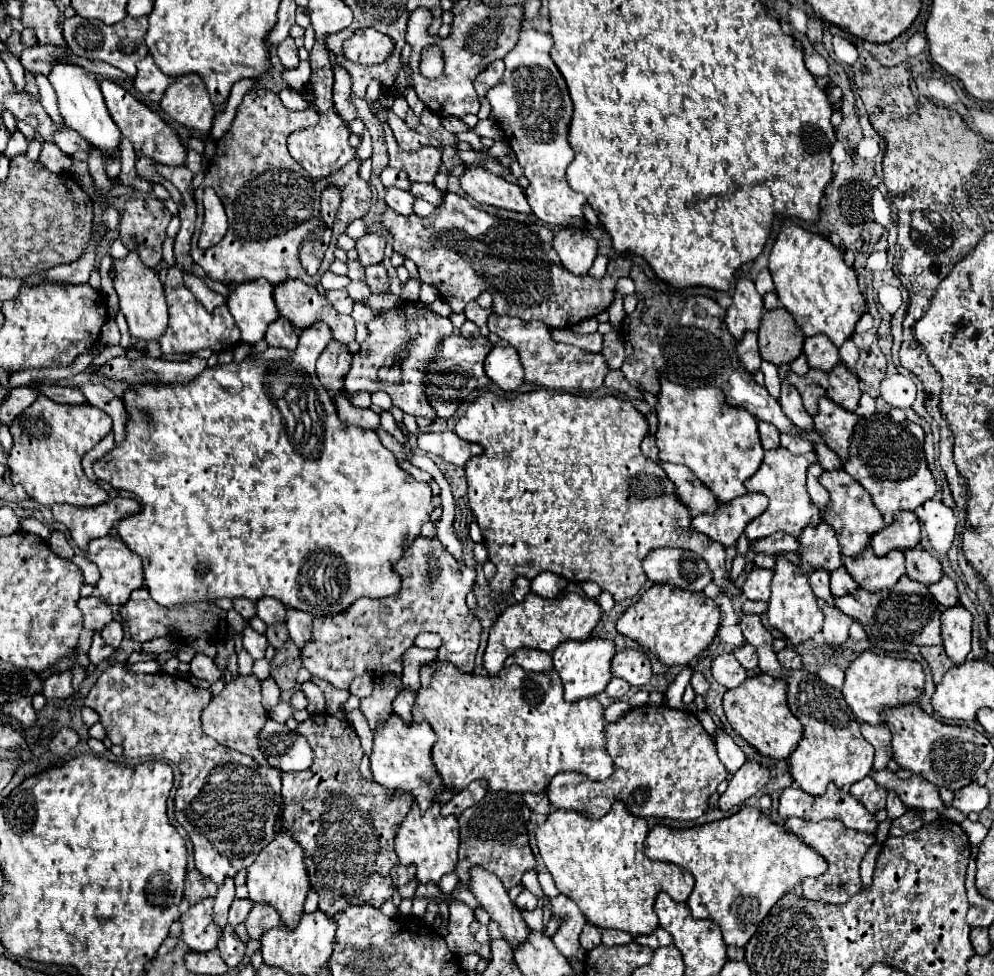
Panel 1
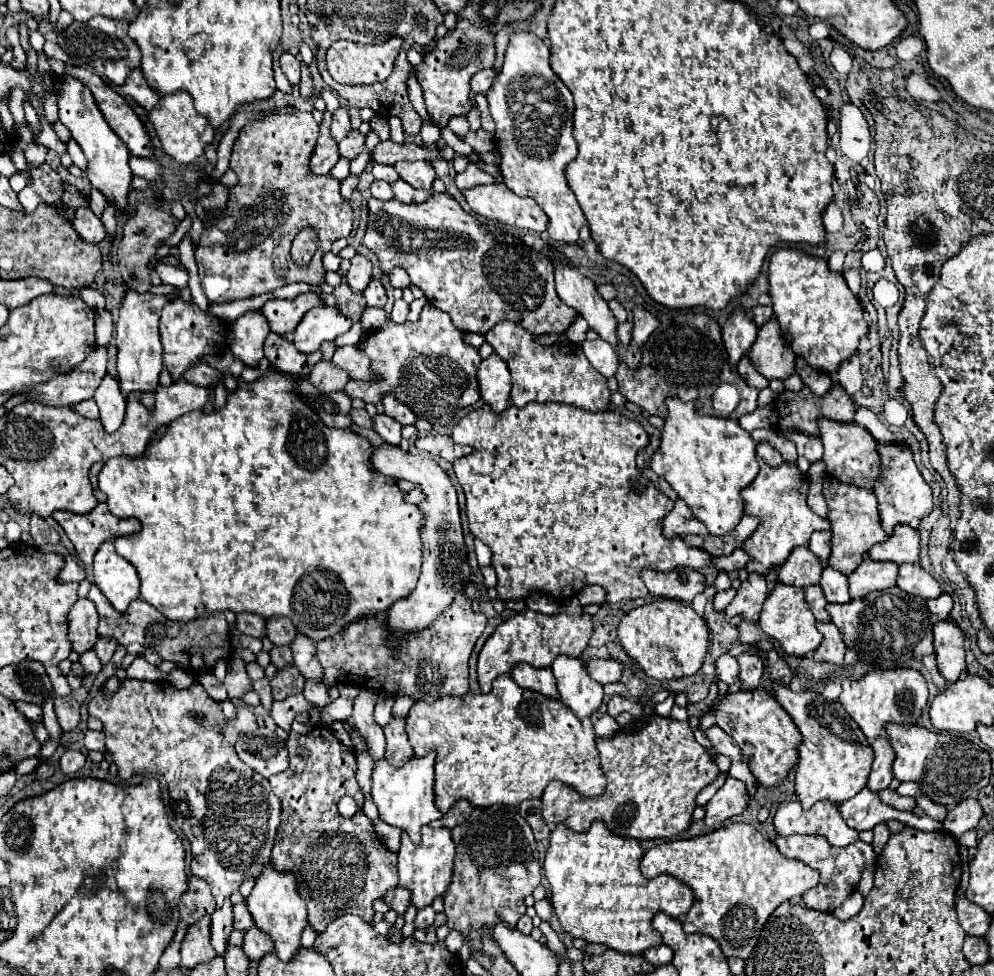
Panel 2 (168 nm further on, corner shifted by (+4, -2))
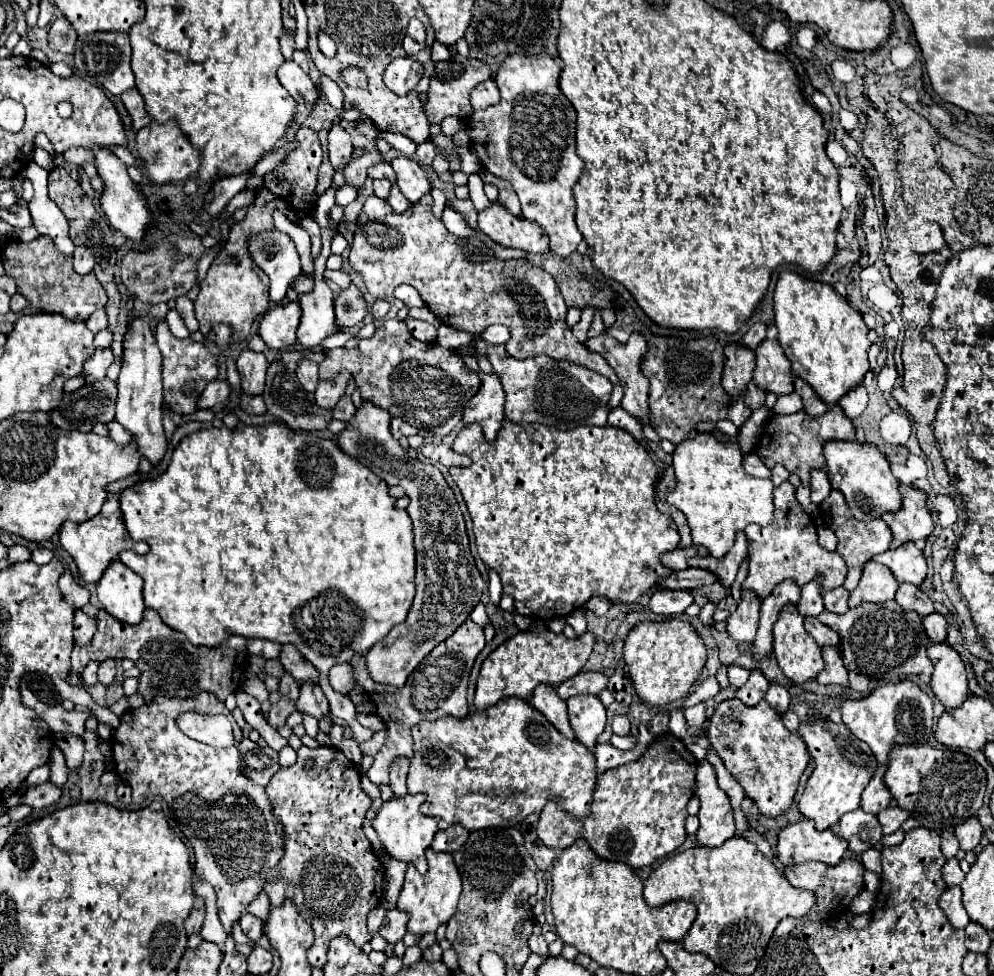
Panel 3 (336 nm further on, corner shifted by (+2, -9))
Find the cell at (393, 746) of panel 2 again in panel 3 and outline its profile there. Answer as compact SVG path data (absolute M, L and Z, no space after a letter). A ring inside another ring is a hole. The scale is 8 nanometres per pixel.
M394 758L390 764L390 788L394 790L394 796L404 796L406 794L406 774L410 768L408 758Z

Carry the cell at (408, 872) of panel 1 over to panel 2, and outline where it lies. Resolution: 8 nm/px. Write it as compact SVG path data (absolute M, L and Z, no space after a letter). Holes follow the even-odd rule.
M396 887L390 893L386 893L384 903L390 909L394 909L398 915L404 915L406 913L406 907L410 905L410 891L408 889L402 889L402 887Z

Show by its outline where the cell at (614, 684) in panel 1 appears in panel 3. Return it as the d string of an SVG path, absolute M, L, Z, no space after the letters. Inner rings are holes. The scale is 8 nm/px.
M624 714L624 716L616 716L610 726L612 726L612 732L614 732L614 734L626 736L626 734L630 732L630 718L628 718L626 714Z

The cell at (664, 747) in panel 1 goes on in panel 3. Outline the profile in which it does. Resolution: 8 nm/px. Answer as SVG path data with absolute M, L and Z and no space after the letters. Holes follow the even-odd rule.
M670 732L656 736L638 760L598 776L590 818L572 820L550 800L540 812L538 838L550 848L568 848L574 840L584 838L606 860L626 862L632 868L648 866L684 844L686 806L696 790L696 770L696 758L680 738Z

